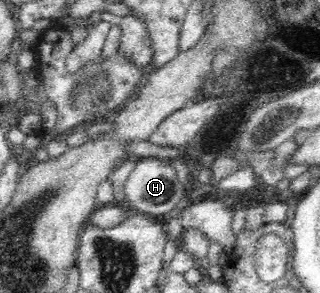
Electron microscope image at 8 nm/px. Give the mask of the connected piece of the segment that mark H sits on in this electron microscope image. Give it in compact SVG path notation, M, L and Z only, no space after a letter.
M136 158L136 163L136 168L130 173L124 185L125 199L128 201L130 209L133 208L138 213L154 218L160 218L175 209L186 196L186 191L178 180L174 167L159 158Z

